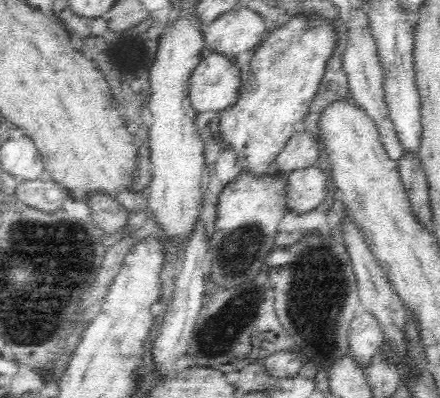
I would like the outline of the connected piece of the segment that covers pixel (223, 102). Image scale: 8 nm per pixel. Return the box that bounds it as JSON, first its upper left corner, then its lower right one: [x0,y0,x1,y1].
[188,53,242,115]

